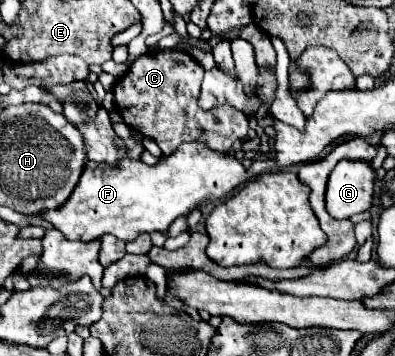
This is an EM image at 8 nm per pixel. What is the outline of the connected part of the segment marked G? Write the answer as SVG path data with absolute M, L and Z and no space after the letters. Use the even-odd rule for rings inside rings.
M342 160L336 164L326 186L326 210L332 218L344 220L360 214L372 204L374 170L368 162Z

